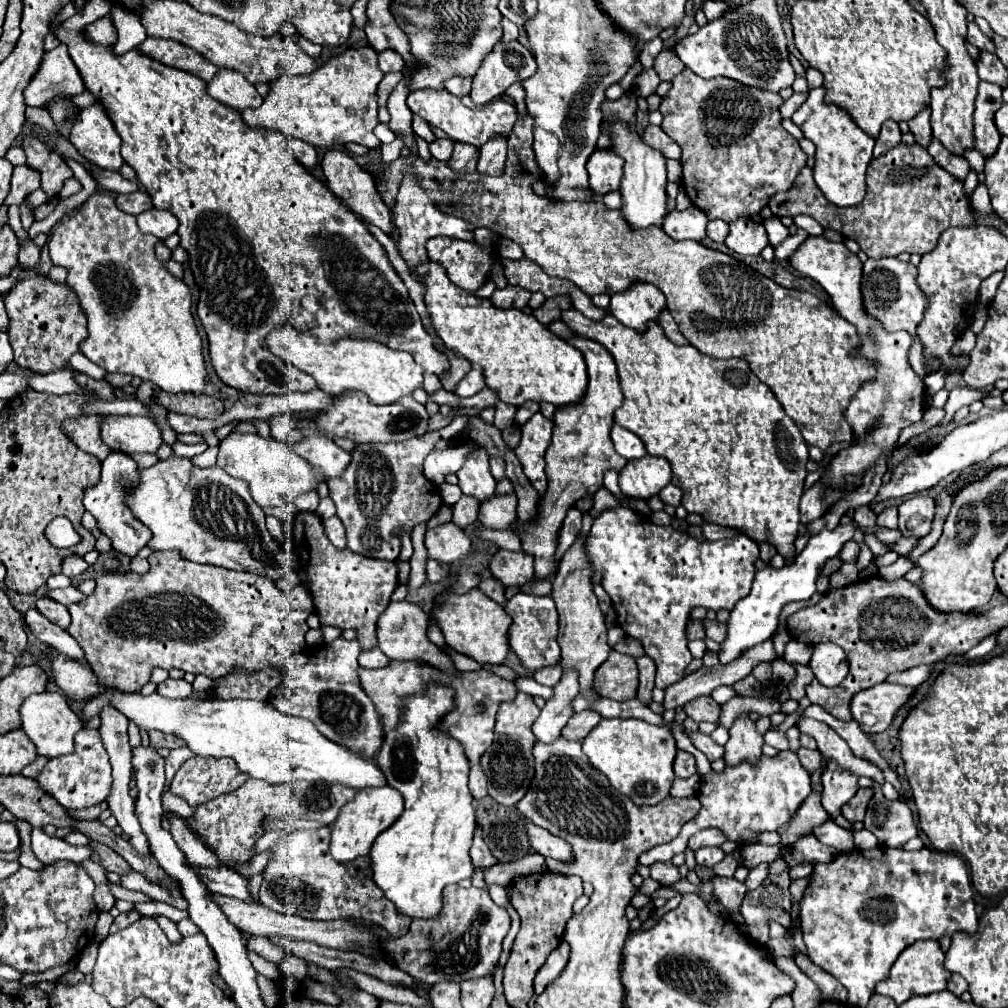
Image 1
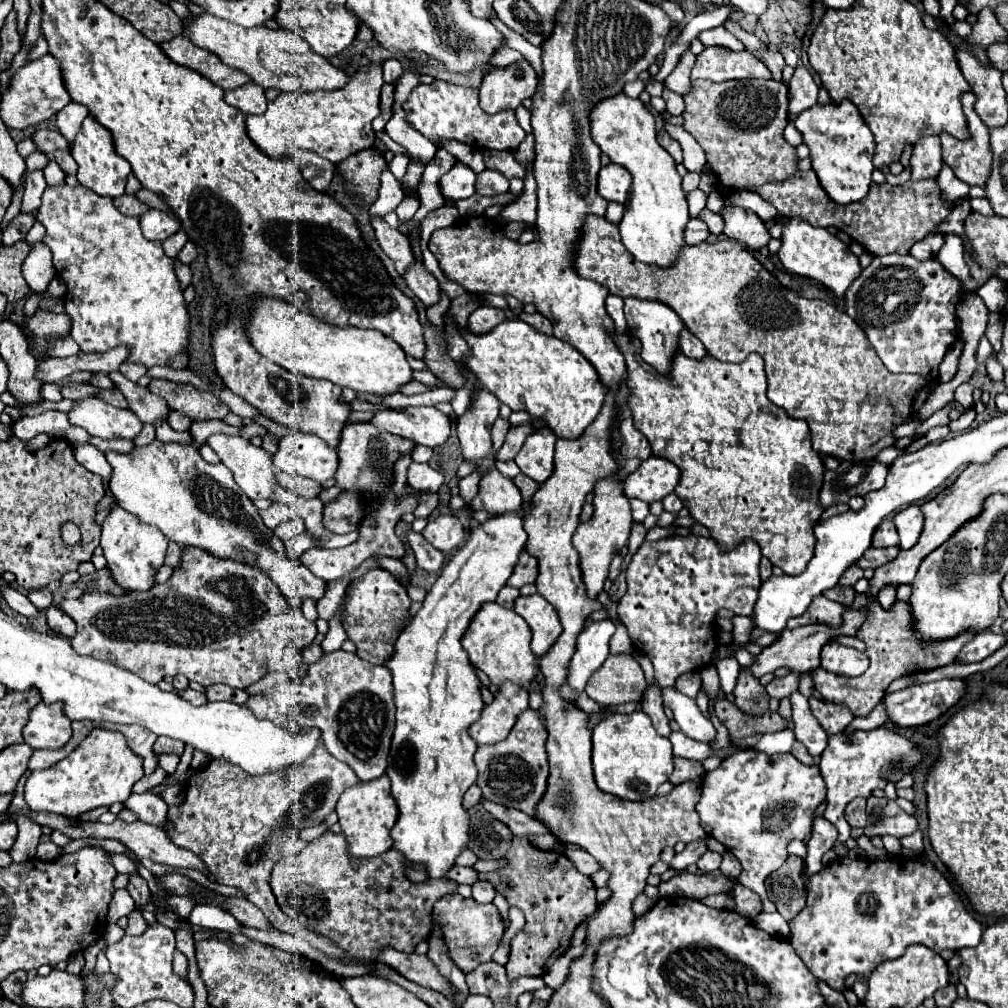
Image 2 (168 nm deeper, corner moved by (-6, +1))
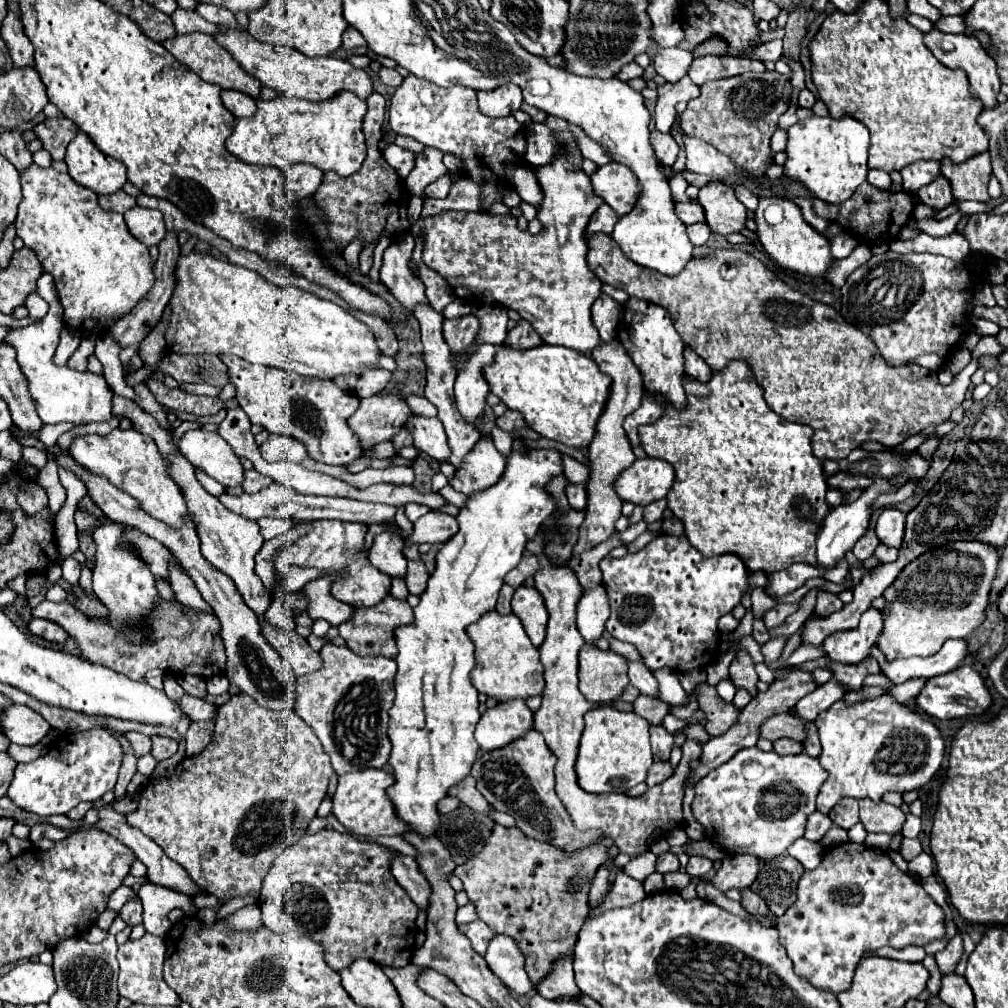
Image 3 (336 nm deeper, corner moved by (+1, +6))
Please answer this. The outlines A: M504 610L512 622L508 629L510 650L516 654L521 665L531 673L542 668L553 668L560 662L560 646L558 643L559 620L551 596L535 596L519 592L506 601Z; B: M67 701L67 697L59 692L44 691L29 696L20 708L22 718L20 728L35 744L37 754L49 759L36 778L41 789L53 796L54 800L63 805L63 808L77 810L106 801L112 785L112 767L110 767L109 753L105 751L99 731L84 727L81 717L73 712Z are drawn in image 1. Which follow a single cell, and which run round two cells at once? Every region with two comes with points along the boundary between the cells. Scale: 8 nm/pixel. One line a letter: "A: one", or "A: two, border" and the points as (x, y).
A: one
B: two, border (83, 726), (74, 736), (73, 751), (68, 754), (56, 755), (49, 759)

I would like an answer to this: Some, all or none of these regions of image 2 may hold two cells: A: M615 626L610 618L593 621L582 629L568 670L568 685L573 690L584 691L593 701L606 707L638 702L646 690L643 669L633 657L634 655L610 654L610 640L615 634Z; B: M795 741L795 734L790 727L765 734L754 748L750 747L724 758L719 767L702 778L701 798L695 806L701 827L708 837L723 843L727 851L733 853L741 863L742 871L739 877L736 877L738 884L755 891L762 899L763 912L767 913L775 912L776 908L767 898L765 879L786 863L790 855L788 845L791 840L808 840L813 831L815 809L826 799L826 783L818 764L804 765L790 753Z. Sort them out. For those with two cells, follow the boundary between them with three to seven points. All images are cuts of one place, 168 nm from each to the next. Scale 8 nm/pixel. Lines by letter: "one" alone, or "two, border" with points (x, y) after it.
A: two, border (609, 653), (604, 661), (588, 677), (584, 690)
B: two, border (753, 748), (769, 754), (789, 752)

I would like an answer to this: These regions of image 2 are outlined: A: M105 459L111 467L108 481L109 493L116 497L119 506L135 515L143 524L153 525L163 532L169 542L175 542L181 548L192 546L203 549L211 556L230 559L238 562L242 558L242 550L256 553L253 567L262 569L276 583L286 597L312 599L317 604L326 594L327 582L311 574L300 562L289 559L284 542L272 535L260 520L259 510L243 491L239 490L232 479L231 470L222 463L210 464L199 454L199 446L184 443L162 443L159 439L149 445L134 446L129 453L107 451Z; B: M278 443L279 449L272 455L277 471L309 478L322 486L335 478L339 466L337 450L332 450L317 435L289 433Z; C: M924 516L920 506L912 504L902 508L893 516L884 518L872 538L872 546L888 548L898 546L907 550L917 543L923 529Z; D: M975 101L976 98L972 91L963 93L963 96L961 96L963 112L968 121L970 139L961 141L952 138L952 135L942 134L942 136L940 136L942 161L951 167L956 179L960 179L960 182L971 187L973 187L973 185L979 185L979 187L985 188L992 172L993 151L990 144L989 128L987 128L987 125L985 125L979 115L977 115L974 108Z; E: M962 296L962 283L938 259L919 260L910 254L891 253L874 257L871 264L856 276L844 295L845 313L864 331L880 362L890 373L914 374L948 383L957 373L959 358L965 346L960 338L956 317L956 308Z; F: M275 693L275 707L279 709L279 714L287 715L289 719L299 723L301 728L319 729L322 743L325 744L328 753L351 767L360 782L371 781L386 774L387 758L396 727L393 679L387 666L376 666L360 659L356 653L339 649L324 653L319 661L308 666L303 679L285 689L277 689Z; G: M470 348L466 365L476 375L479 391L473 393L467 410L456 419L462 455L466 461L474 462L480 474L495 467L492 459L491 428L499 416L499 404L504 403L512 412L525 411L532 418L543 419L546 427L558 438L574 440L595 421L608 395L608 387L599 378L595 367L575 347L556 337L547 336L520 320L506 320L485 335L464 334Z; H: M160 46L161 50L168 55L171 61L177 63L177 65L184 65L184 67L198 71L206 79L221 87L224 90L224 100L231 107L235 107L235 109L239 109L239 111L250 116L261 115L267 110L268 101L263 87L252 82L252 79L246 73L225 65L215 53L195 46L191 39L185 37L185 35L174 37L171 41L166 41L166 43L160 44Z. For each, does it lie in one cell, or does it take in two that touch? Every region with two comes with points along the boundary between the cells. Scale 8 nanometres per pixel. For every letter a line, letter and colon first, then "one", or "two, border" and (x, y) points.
A: one
B: one
C: two, border (891, 517), (897, 533), (898, 545)
D: one
E: two, border (960, 338), (946, 352), (938, 365), (938, 379)
F: one
G: two, border (480, 387), (487, 388), (500, 402)
H: two, border (251, 82), (246, 82), (236, 88), (227, 89), (224, 92)

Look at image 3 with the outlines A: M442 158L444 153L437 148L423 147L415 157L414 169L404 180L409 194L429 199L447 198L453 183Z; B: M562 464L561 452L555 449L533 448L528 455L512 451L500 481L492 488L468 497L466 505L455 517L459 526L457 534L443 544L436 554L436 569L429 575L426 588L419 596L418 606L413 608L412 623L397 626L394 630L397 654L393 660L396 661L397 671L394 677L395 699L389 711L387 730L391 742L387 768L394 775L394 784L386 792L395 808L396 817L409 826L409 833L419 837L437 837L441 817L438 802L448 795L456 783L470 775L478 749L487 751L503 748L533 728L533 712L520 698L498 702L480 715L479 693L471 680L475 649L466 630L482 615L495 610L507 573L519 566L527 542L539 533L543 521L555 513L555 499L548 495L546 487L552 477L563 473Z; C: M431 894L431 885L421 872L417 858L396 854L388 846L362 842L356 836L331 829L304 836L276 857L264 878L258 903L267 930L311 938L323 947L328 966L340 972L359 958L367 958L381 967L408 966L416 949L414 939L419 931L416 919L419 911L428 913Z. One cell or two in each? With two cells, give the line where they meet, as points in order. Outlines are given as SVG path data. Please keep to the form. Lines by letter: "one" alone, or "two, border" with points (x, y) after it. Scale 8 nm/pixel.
A: two, border (446, 173), (442, 173), (434, 180), (423, 191), (423, 196)
B: two, border (480, 715), (474, 728), (474, 736), (480, 748)
C: two, border (396, 854), (390, 864), (391, 876), (405, 891), (418, 911)

